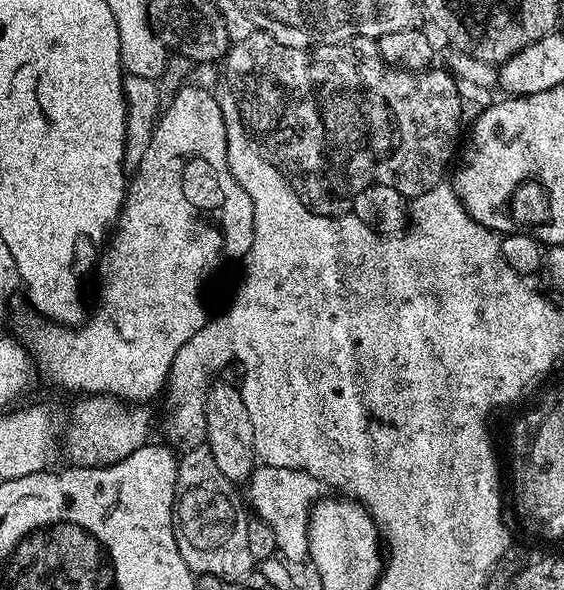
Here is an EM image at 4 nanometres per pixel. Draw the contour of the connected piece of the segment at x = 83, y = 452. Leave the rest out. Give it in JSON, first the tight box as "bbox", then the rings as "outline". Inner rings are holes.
{"bbox":[61,395,151,468],"outline":[[[91,395],[75,399],[69,413],[61,449],[74,467],[105,468],[125,460],[151,439],[151,407],[129,404],[116,395]]]}

